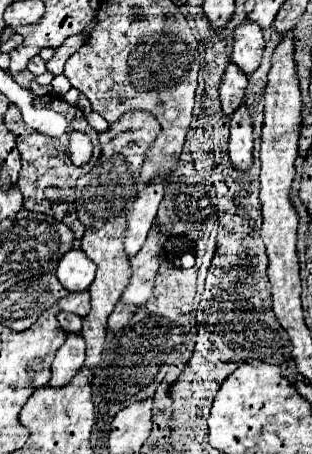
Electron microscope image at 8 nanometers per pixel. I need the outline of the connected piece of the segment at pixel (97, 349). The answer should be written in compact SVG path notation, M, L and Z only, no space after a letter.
M129 110L119 118L117 124L111 124L109 130L99 132L101 156L97 158L95 166L77 180L75 204L77 216L85 224L85 236L81 238L81 250L95 262L97 276L89 286L91 294L91 312L83 318L83 332L81 336L87 342L87 360L85 366L95 368L101 360L101 348L105 342L107 318L113 312L115 304L121 298L123 288L131 278L129 258L123 250L123 234L127 230L127 210L131 210L135 196L137 196L137 178L141 174L141 166L145 160L145 152L151 148L159 134L161 126L155 116L147 114L145 110Z

